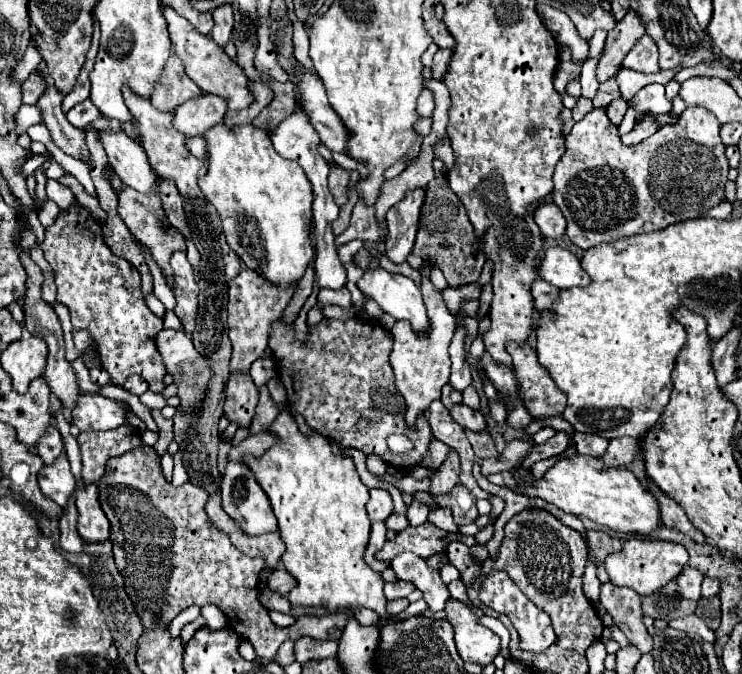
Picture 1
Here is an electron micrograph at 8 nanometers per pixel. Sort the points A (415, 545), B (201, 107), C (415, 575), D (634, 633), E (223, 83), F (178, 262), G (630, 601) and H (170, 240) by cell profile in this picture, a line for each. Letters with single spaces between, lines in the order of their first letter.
A
B
C
D G
E
F
H

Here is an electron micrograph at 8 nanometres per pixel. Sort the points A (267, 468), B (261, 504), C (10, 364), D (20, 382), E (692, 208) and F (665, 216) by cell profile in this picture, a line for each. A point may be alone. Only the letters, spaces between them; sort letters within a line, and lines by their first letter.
A
B
C D
E F

